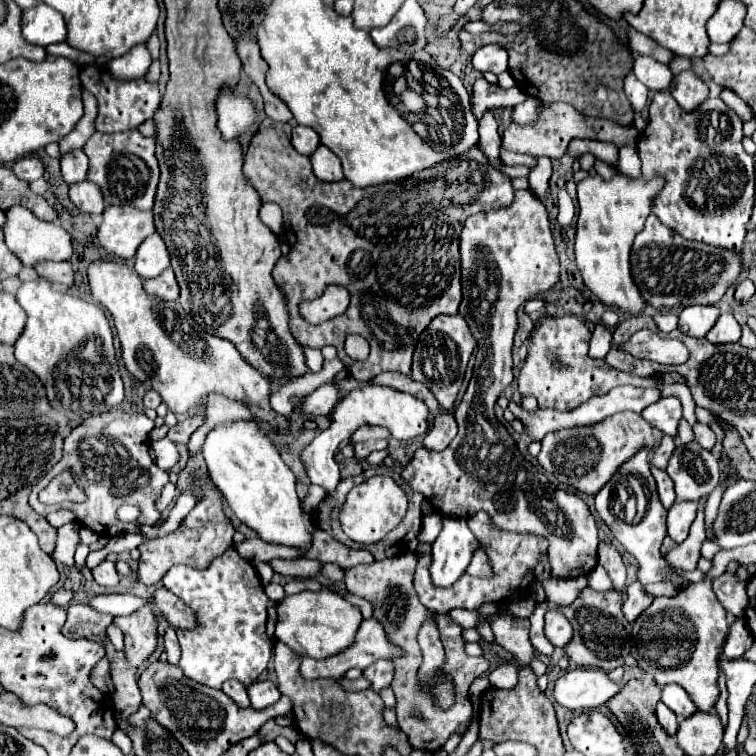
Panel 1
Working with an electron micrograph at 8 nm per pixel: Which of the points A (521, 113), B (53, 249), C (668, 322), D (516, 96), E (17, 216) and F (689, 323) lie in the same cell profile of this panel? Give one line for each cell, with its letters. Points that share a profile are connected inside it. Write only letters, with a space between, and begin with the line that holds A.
A
B E
C
D
F

